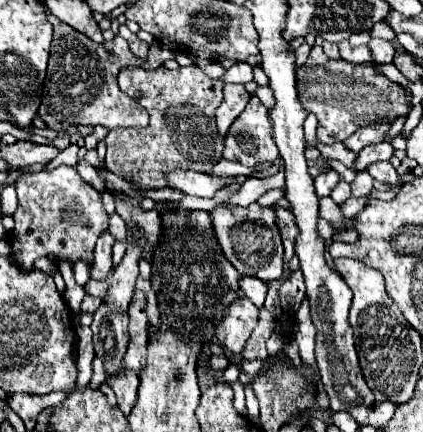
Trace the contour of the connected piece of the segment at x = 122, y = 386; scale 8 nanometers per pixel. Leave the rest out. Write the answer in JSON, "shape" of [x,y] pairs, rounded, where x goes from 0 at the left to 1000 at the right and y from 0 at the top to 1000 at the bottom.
{"shape":[[[296,854],[277,877],[253,882],[258,896],[277,914],[277,938],[291,951],[291,961],[305,961],[310,947],[324,933],[324,896],[329,896],[329,868],[310,854]]]}

